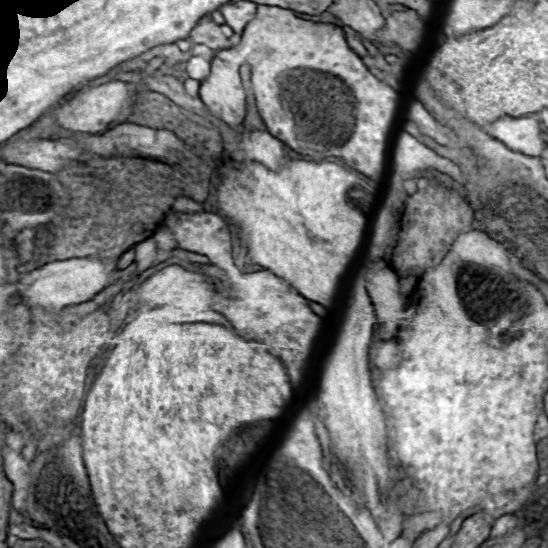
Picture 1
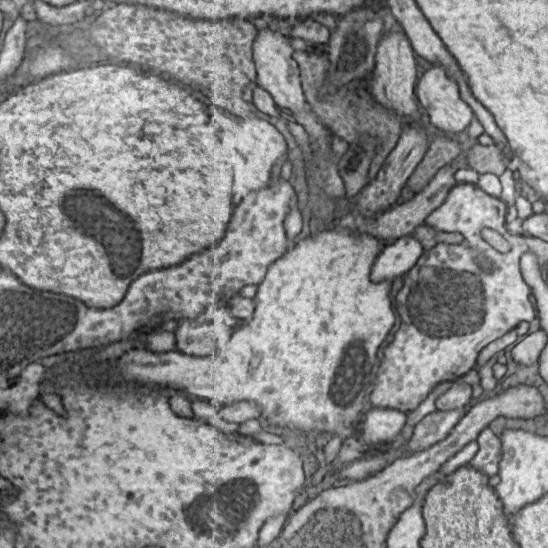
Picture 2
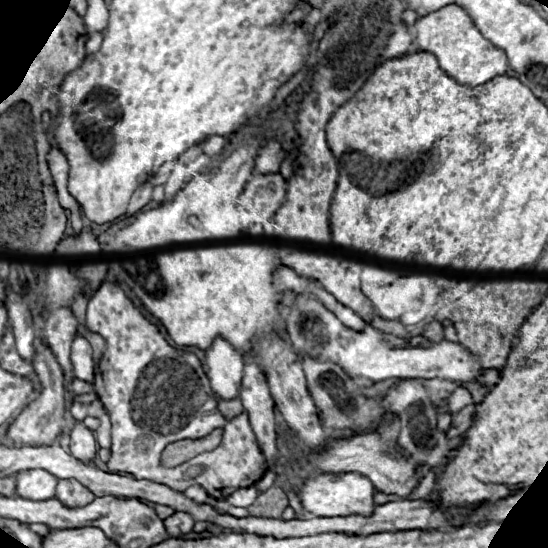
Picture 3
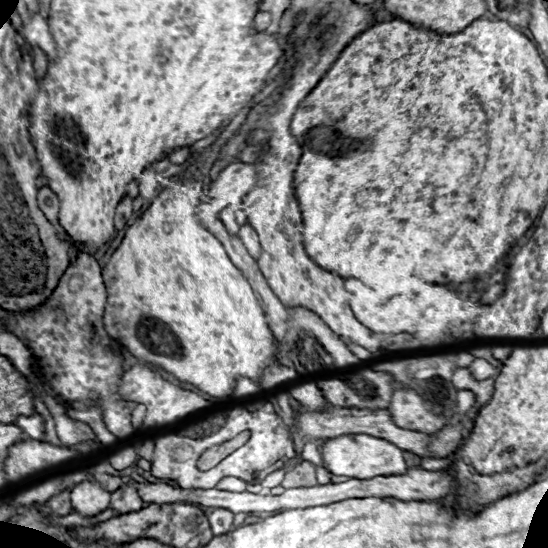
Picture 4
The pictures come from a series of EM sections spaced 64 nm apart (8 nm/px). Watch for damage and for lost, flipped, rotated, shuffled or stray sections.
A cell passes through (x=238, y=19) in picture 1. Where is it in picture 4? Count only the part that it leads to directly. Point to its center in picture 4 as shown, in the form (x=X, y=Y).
(x=221, y=521)

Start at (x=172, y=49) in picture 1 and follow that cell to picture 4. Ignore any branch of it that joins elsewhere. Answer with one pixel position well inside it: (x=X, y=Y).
(x=303, y=474)

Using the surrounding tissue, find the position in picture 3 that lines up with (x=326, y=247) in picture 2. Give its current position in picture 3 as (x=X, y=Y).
(x=272, y=315)

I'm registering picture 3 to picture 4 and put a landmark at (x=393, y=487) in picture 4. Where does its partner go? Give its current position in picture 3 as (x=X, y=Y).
(x=357, y=525)

